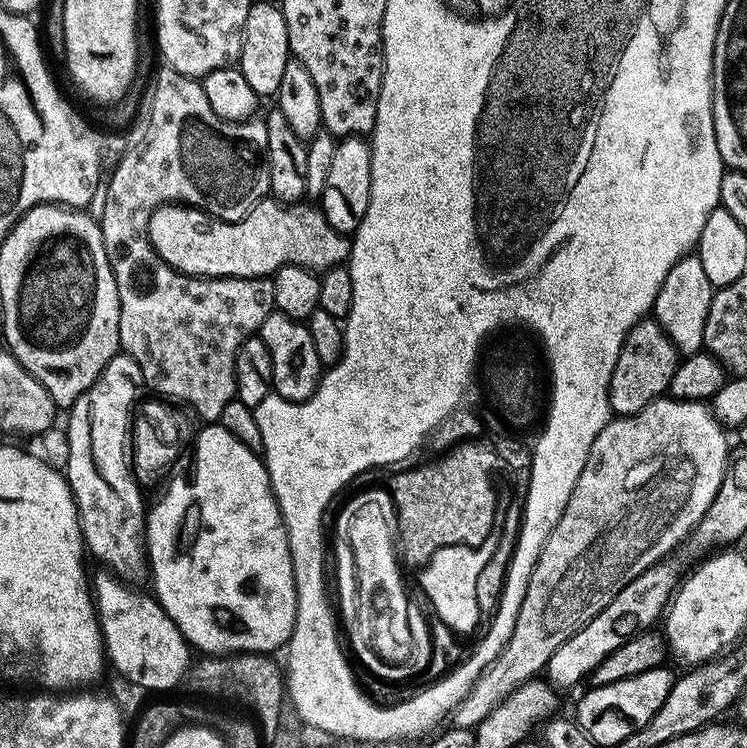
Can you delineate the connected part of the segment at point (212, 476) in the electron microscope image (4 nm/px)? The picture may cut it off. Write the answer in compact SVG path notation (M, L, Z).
M208 422L203 425L204 429L197 431L194 436L194 447L196 446L196 465L192 468L192 496L188 496L188 484L184 480L176 481L172 480L168 484L168 489L157 498L156 501L151 501L150 507L146 512L146 519L144 522L144 546L146 549L146 555L148 557L148 572L150 573L150 580L152 576L152 588L156 600L162 606L162 610L166 610L166 614L174 623L178 626L178 630L188 641L189 645L193 649L201 648L200 652L204 654L235 654L244 652L261 652L261 653L275 653L275 648L283 649L287 645L288 641L292 639L292 625L296 622L296 587L294 586L294 570L292 569L292 563L290 562L290 542L286 538L286 526L282 522L282 514L280 513L280 507L278 502L274 498L272 493L272 487L270 486L270 478L268 477L268 468L264 464L263 459L259 455L256 456L231 432L228 428L223 428L223 423L220 422Z

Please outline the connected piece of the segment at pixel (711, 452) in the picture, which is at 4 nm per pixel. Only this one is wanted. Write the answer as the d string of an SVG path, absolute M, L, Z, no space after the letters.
M661 398L650 402L645 408L633 413L632 416L616 416L605 423L604 429L594 438L594 442L590 446L590 454L586 458L586 464L582 466L582 474L578 474L578 482L574 482L574 490L562 510L562 518L558 518L554 530L550 530L550 534L538 554L538 562L530 574L526 594L522 598L522 606L518 610L518 622L514 622L514 634L510 634L510 640L506 642L503 650L490 662L490 666L486 666L486 670L482 670L482 674L474 682L472 689L452 709L450 720L453 725L475 729L476 725L488 717L490 710L494 706L498 706L498 702L505 700L519 684L524 684L525 681L533 679L537 674L543 673L548 667L548 659L552 657L554 650L558 650L558 646L562 646L562 642L569 640L575 632L582 630L582 626L586 626L586 622L590 622L590 618L597 616L631 580L641 576L650 566L659 563L664 557L667 557L664 555L671 548L676 547L683 539L685 541L691 535L692 529L696 528L698 522L706 514L706 510L710 510L710 502L714 502L714 498L718 494L718 486L722 486L724 471L728 469L730 447L728 448L728 436L724 432L727 432L725 425L717 420L716 413L707 403L699 400Z

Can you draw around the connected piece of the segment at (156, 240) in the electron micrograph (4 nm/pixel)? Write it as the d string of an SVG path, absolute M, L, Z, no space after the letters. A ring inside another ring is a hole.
M265 198L245 212L248 213L241 220L219 220L219 215L203 208L165 202L147 213L146 239L163 263L186 276L201 278L268 278L284 264L323 270L343 265L352 250L351 239L334 230L324 217L324 209L315 203Z

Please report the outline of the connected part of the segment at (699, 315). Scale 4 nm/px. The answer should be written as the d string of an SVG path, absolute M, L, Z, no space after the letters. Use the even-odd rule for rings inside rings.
M689 254L670 265L660 282L656 295L654 318L662 326L664 333L674 342L676 351L683 357L692 356L704 348L706 334L706 314L710 314L710 302L714 289L710 278L706 278L706 270L702 270L699 255Z

